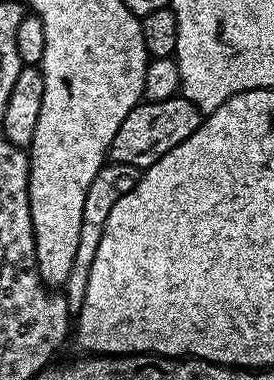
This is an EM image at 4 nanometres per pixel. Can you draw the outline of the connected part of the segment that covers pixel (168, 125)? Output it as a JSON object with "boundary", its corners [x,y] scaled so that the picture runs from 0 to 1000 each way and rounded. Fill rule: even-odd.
{"boundary":[[[661,255],[613,266],[507,268],[500,282],[474,289],[467,308],[453,308],[438,339],[423,339],[423,361],[409,361],[394,400],[398,416],[420,429],[482,434],[507,445],[547,439],[573,418],[599,413],[599,403],[701,361],[741,311],[741,295],[723,289],[719,276]]]}

